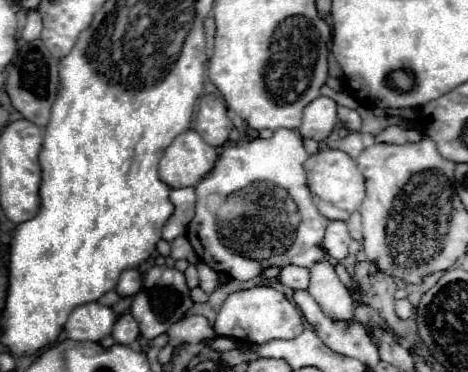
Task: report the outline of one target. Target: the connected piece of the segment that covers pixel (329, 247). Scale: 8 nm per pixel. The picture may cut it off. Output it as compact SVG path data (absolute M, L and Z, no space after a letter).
M330 221L326 235L324 235L324 243L322 247L326 249L326 253L334 259L346 259L348 255L348 245L350 245L352 237L348 233L348 227L344 221Z

